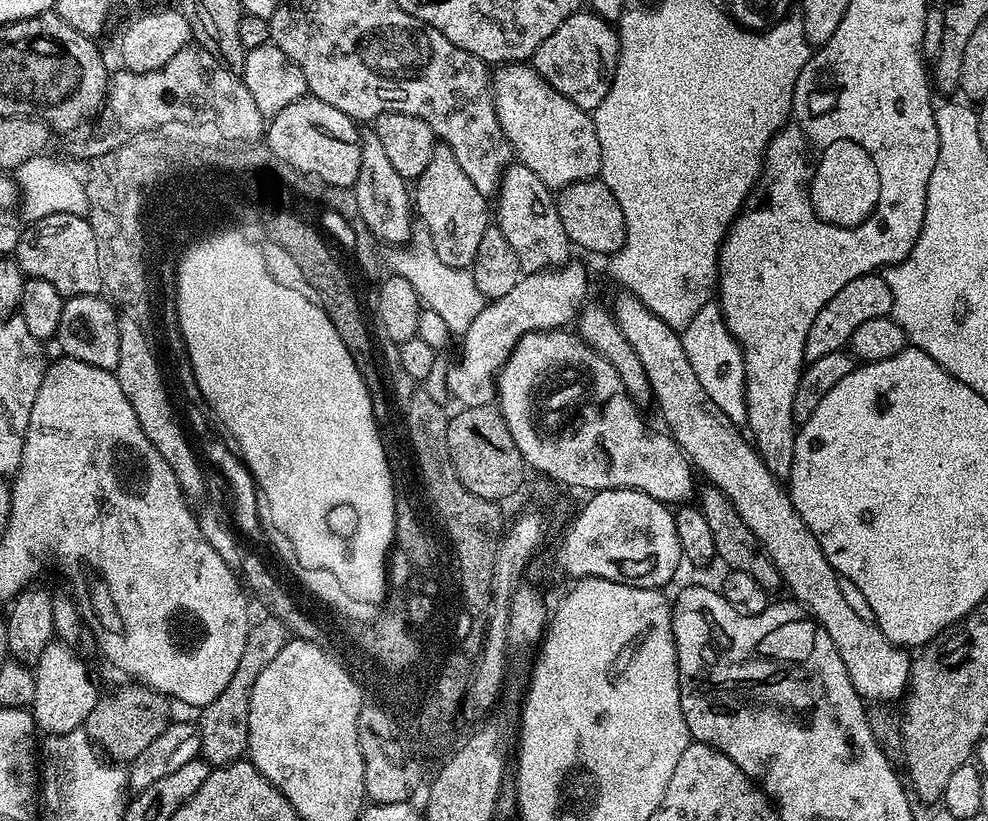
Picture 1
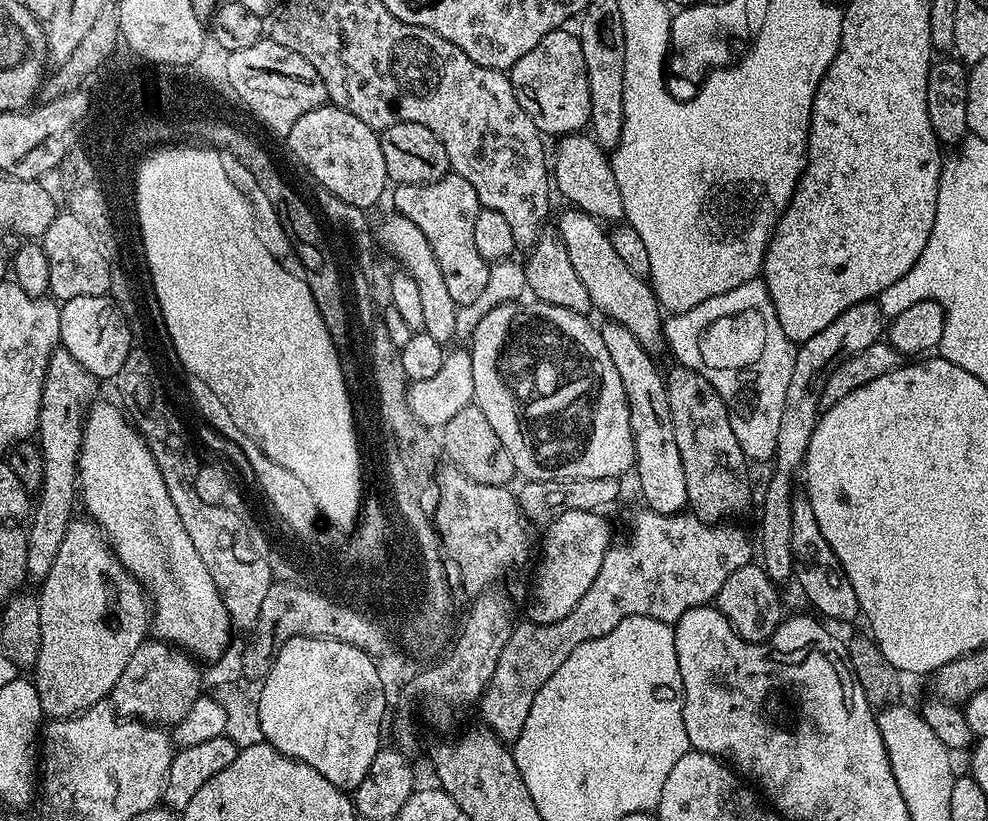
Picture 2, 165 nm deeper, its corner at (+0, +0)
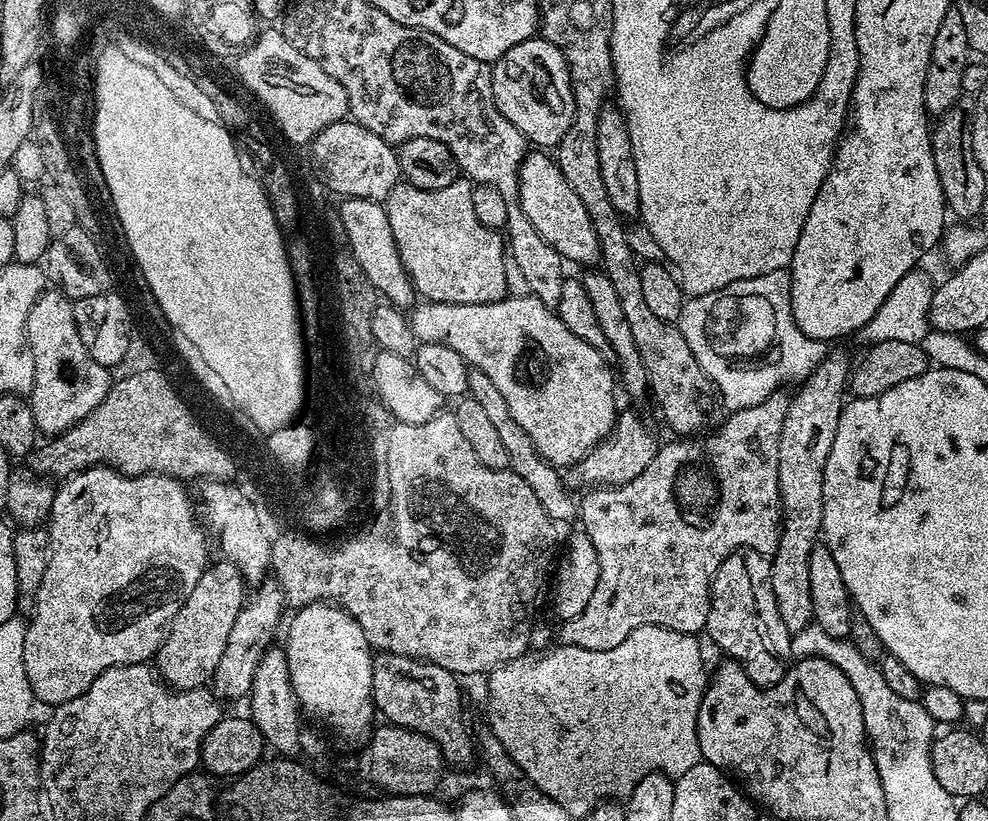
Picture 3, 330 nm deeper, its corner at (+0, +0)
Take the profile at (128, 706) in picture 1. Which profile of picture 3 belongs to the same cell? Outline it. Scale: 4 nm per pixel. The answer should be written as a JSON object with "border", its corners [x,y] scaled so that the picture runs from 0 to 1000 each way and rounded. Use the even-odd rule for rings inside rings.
{"border":[[[222,686],[207,692],[204,704],[200,704],[200,714],[192,719],[192,728],[188,728],[184,743],[180,743],[170,765],[170,776],[156,800],[163,828],[175,840],[187,843],[193,838],[204,838],[218,825],[221,801],[225,801],[225,792],[229,792],[237,753],[241,753],[241,748],[247,742],[247,703],[237,688]]]}

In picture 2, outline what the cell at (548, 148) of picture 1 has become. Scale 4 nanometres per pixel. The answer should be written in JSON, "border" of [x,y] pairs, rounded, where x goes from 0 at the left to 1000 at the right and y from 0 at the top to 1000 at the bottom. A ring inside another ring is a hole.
{"border":[[[580,163],[570,167],[566,172],[567,175],[563,180],[563,195],[561,190],[561,229],[568,234],[573,242],[576,244],[580,255],[592,258],[598,263],[602,263],[608,270],[616,270],[615,268],[623,268],[619,270],[628,270],[633,267],[632,252],[630,251],[630,236],[626,231],[626,222],[621,217],[621,207],[619,206],[619,196],[616,186],[603,174],[602,169],[595,163]]]}

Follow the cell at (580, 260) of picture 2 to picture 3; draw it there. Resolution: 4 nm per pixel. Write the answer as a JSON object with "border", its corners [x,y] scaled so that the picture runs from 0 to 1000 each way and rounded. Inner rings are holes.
{"border":[[[538,183],[531,190],[526,203],[526,255],[540,270],[540,280],[565,305],[572,318],[599,324],[607,315],[607,296],[601,280],[601,270],[597,270],[597,261],[593,261],[593,251],[589,251],[589,241],[581,236],[581,227],[573,222],[569,207],[562,194],[554,184]]]}

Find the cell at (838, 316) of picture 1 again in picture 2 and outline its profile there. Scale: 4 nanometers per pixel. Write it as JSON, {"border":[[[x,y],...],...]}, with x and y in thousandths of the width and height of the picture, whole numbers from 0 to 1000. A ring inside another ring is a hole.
{"border":[[[886,364],[873,365],[860,378],[852,378],[836,402],[828,402],[824,412],[813,415],[807,423],[806,440],[804,441],[804,456],[800,460],[800,470],[796,475],[796,490],[791,495],[791,514],[787,514],[787,543],[783,557],[785,565],[785,576],[777,585],[777,596],[773,599],[773,615],[769,619],[769,658],[767,653],[767,672],[771,675],[769,680],[770,688],[774,697],[781,705],[782,710],[791,711],[801,705],[803,700],[803,675],[800,665],[800,649],[802,637],[802,600],[804,591],[802,583],[813,571],[814,559],[820,543],[820,533],[826,523],[826,513],[830,509],[832,501],[830,486],[834,475],[834,464],[837,463],[839,454],[852,438],[859,438],[862,434],[867,434],[869,429],[876,429],[881,421],[885,421],[896,408],[897,386],[892,378],[890,369]]]}

